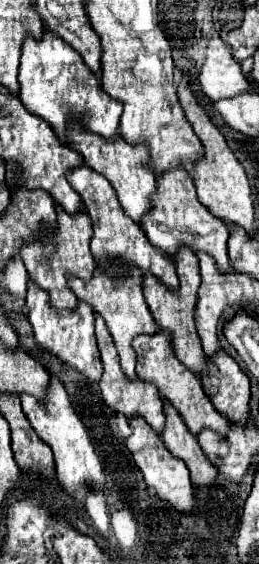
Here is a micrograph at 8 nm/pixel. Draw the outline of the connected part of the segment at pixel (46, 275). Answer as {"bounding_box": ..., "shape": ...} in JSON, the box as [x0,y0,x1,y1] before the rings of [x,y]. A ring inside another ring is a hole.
{"bounding_box":[20,205,94,311],"shape":[[[56,205],[56,213],[58,213],[58,231],[52,239],[46,239],[42,243],[30,243],[26,247],[22,247],[20,257],[26,265],[28,277],[30,281],[34,281],[38,287],[42,287],[48,297],[50,297],[50,305],[56,307],[58,311],[74,311],[78,307],[78,299],[72,293],[72,289],[68,287],[68,279],[70,277],[78,277],[84,283],[88,283],[92,279],[94,273],[94,257],[90,253],[90,237],[92,237],[92,223],[90,217],[86,213],[78,213],[78,215],[68,215],[60,205]]]}

